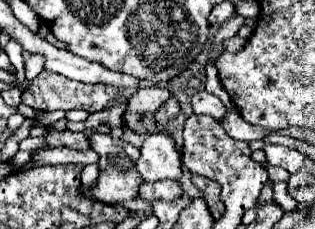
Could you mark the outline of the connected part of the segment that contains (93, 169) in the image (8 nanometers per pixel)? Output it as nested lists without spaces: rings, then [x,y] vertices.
[[[85,166],[84,170],[81,173],[81,183],[84,188],[84,195],[89,199],[95,199],[92,197],[90,191],[90,185],[98,178],[99,168],[98,166]]]

